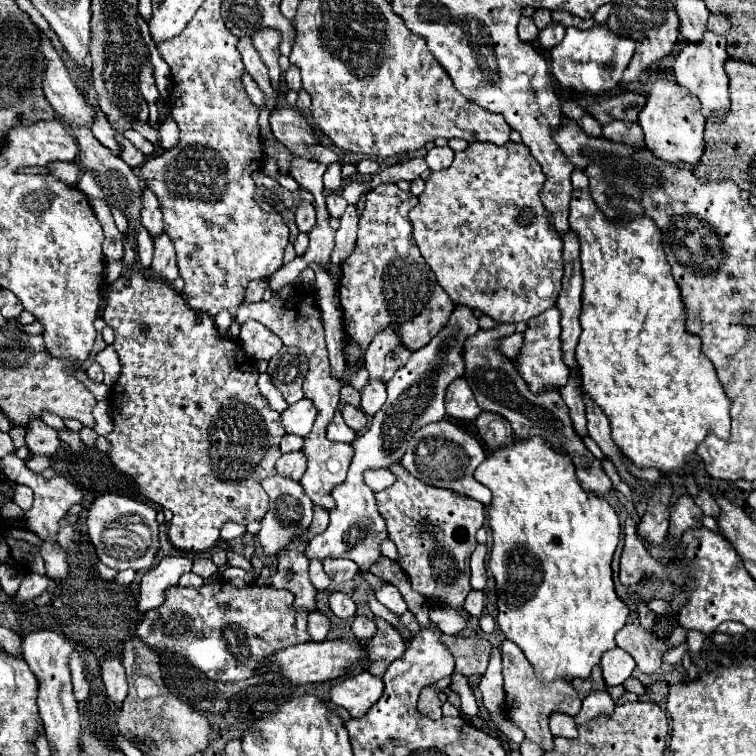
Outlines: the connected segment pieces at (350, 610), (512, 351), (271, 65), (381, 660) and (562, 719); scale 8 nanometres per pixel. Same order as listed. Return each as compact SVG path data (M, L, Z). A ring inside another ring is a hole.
M333 592L329 596L329 604L331 604L333 614L339 616L339 618L351 618L351 616L355 616L355 604L353 604L351 596L345 594L345 592Z
M515 332L515 334L511 334L511 336L501 338L499 348L501 348L501 352L505 352L505 354L507 354L511 360L515 360L515 358L517 358L517 354L519 354L521 344L523 344L523 334Z
M265 28L259 30L253 38L253 46L259 52L261 60L265 62L265 66L269 68L269 76L271 76L271 84L275 88L275 92L279 96L283 96L281 92L281 66L279 66L279 34L273 28Z
M375 616L375 624L377 624L377 632L370 640L371 642L367 643L367 657L361 660L360 664L373 676L383 678L389 664L404 654L406 644L401 640L399 632L387 620Z
M553 714L549 720L549 728L553 736L563 736L563 738L577 738L577 724L571 716L567 714Z

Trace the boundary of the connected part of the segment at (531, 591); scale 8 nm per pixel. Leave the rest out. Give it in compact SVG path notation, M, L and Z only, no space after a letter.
M539 436L537 438L531 438L531 440L523 440L523 442L521 440L515 440L513 444L497 450L493 454L489 454L487 460L475 470L475 478L493 492L493 502L491 502L491 510L489 510L489 526L493 530L493 550L491 550L489 568L491 568L491 572L495 576L495 582L497 582L497 606L499 606L497 622L499 622L501 632L505 634L507 640L515 642L523 650L525 658L535 668L537 680L541 680L543 684L549 684L555 678L563 678L567 682L573 682L575 678L583 678L585 680L591 674L593 666L597 666L601 662L601 656L607 650L613 650L617 646L615 644L615 634L625 626L627 616L629 616L629 606L615 594L615 586L613 586L611 560L613 560L613 554L617 550L619 534L621 534L619 518L617 518L615 510L605 500L601 500L601 496L595 496L591 492L585 492L581 488L581 482L577 480L573 462L565 454L555 452Z

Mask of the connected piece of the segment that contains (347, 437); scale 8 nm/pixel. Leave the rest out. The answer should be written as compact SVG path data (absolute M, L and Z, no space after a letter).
M337 410L337 412L335 412L335 418L331 420L331 424L329 424L329 428L327 428L327 438L333 440L333 442L353 442L355 436L357 436L357 434L343 422L341 412Z

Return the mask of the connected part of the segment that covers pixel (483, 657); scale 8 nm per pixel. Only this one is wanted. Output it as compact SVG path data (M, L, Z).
M443 634L441 638L455 658L455 674L467 678L473 674L477 676L485 674L491 655L491 644L485 638L479 636L465 638L465 636L449 636L449 634Z

